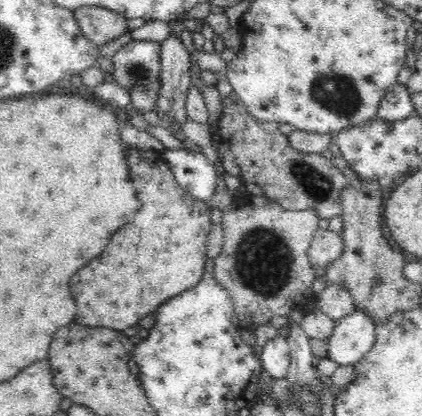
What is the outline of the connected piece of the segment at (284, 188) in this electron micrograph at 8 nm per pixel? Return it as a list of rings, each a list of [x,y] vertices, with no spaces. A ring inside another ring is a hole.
[[[234,92],[223,97],[222,104],[212,140],[226,175],[235,176],[244,184],[256,184],[267,198],[277,201],[287,210],[313,209],[319,218],[327,220],[342,214],[341,195],[350,185],[328,154],[294,150],[288,136],[280,132],[279,123],[255,119]]]

